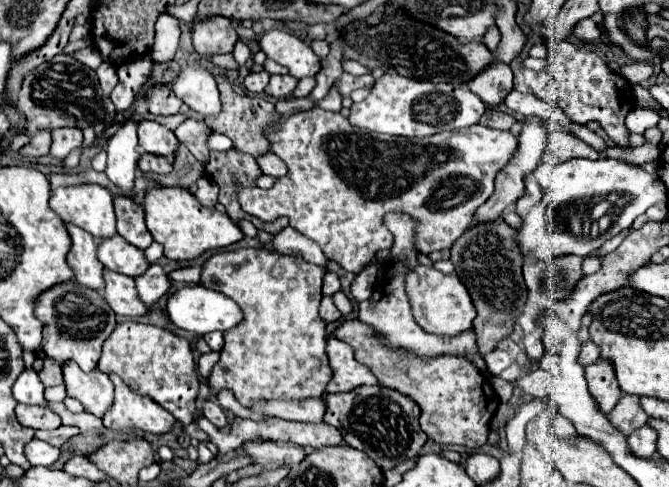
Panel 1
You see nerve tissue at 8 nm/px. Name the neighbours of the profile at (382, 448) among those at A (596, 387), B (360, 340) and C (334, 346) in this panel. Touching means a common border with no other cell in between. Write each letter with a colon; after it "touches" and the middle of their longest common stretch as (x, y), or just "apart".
A: apart
B: touches (415, 404)
C: touches (351, 389)

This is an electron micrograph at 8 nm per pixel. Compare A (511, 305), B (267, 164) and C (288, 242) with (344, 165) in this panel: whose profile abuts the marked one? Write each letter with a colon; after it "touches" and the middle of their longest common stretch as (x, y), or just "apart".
A: touches (460, 235)
B: touches (284, 163)
C: touches (310, 239)

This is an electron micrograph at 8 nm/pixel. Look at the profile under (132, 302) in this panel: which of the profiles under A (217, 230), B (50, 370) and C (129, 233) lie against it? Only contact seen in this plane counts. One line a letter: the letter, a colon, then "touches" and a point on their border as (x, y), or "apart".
A: apart
B: apart
C: apart

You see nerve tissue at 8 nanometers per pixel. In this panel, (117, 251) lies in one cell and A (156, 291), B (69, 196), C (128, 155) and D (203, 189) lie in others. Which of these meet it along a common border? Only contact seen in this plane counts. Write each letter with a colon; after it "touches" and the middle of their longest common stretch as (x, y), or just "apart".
A: touches (144, 271)
B: touches (107, 237)
C: apart
D: apart

